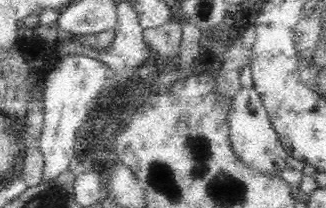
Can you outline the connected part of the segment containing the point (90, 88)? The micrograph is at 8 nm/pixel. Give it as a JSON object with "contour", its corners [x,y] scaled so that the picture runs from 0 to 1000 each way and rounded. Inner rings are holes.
{"contour":[[[212,260],[172,293],[147,341],[135,399],[135,582],[120,692],[135,745],[132,846],[163,865],[187,822],[212,813],[212,779],[230,750],[230,668],[267,582],[273,529],[313,438],[325,438],[337,394],[328,317],[298,279],[258,260]]]}

